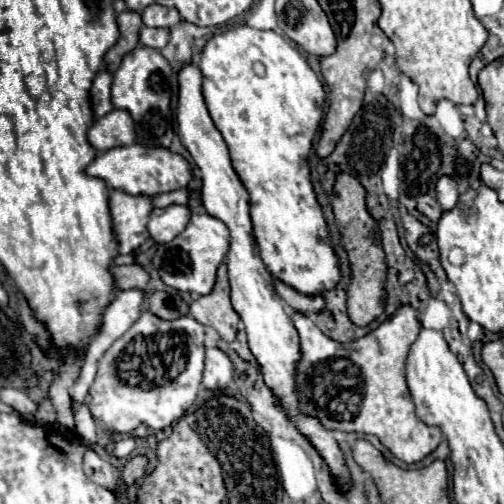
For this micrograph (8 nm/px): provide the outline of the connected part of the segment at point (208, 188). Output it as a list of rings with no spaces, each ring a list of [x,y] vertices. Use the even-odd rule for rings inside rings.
[[[187,63],[179,71],[179,105],[177,105],[177,121],[179,121],[179,137],[181,143],[187,147],[187,151],[193,157],[193,163],[201,169],[201,197],[203,207],[209,215],[223,221],[231,231],[231,247],[227,253],[227,267],[229,267],[229,283],[231,283],[231,303],[241,321],[245,323],[249,351],[253,353],[257,365],[261,367],[261,375],[269,391],[277,397],[279,407],[287,413],[291,423],[297,427],[297,431],[309,439],[309,443],[317,449],[317,453],[323,457],[323,463],[327,465],[327,471],[331,473],[335,487],[339,493],[347,493],[353,489],[351,475],[345,465],[345,455],[339,447],[339,443],[333,437],[331,429],[323,429],[315,417],[309,417],[301,413],[299,409],[299,393],[295,389],[295,365],[299,363],[301,349],[299,349],[299,333],[291,321],[289,309],[281,301],[281,297],[275,293],[275,281],[267,267],[263,265],[259,257],[259,245],[255,245],[253,229],[251,229],[251,215],[249,215],[249,193],[243,189],[243,183],[239,181],[235,169],[231,169],[231,159],[227,145],[213,125],[209,111],[205,107],[205,99],[201,93],[201,71],[197,65]]]

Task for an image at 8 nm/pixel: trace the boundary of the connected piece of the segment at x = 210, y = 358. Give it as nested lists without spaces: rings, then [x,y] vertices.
[[[215,347],[207,349],[205,357],[205,373],[203,373],[203,385],[211,391],[225,389],[233,379],[233,365],[229,357]]]

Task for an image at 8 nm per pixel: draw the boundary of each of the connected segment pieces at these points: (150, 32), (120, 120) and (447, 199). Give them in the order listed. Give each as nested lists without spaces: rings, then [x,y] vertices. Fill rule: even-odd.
[[[143,27],[141,29],[141,43],[153,49],[163,49],[169,41],[169,29],[155,29],[155,27]]]
[[[113,109],[107,117],[99,117],[87,133],[89,143],[97,151],[107,151],[119,145],[135,143],[135,127],[131,125],[131,115],[125,109]]]
[[[441,177],[437,181],[437,201],[441,203],[443,211],[449,211],[455,207],[457,203],[457,185],[455,185],[455,179],[453,177]]]

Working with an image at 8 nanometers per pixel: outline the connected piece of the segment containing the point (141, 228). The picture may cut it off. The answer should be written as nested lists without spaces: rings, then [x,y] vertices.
[[[113,189],[109,207],[119,241],[119,253],[131,253],[149,239],[147,217],[153,211],[151,197],[131,197],[129,193],[119,193],[119,189]]]

